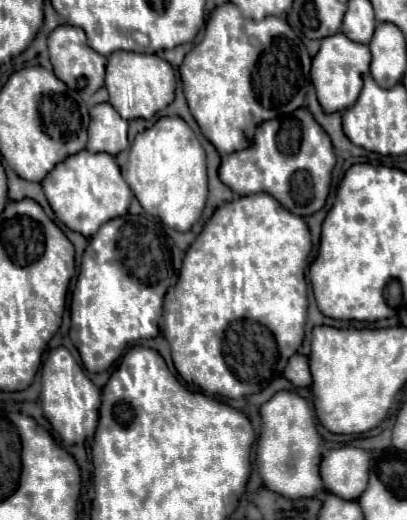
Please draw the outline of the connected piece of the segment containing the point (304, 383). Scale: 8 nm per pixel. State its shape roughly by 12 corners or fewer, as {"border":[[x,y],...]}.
{"border":[[290,357],[284,377],[296,387],[310,387],[308,359]]}

